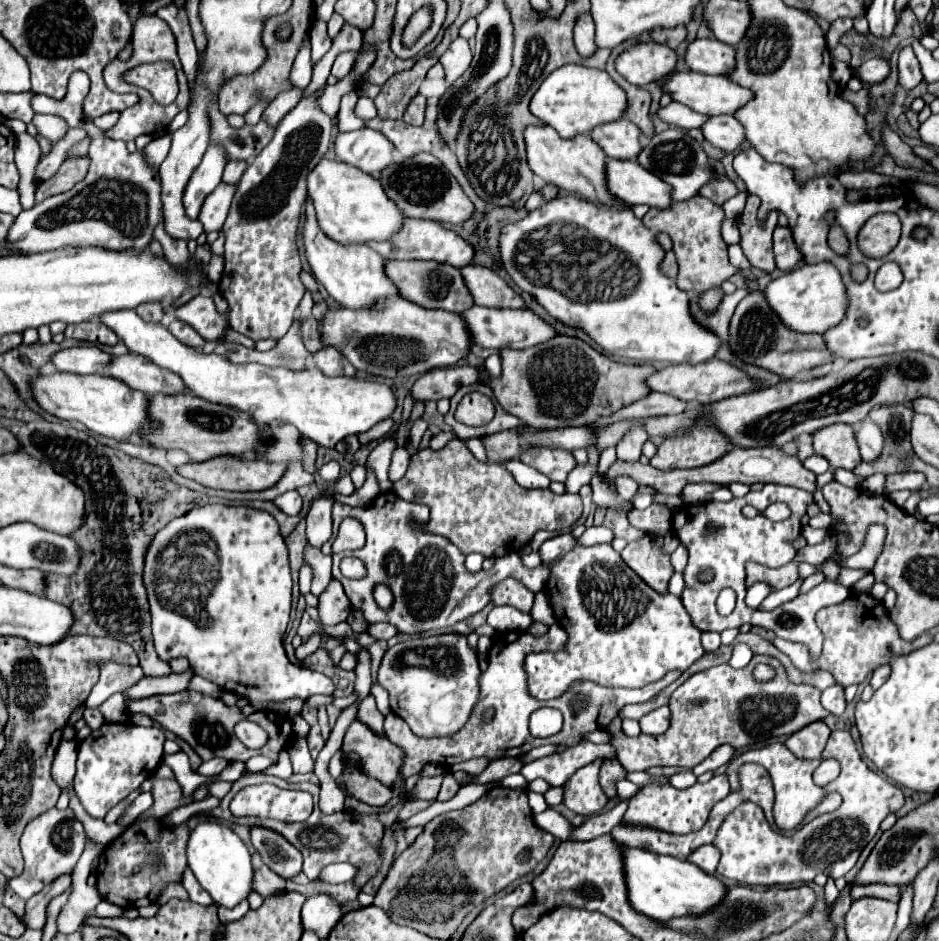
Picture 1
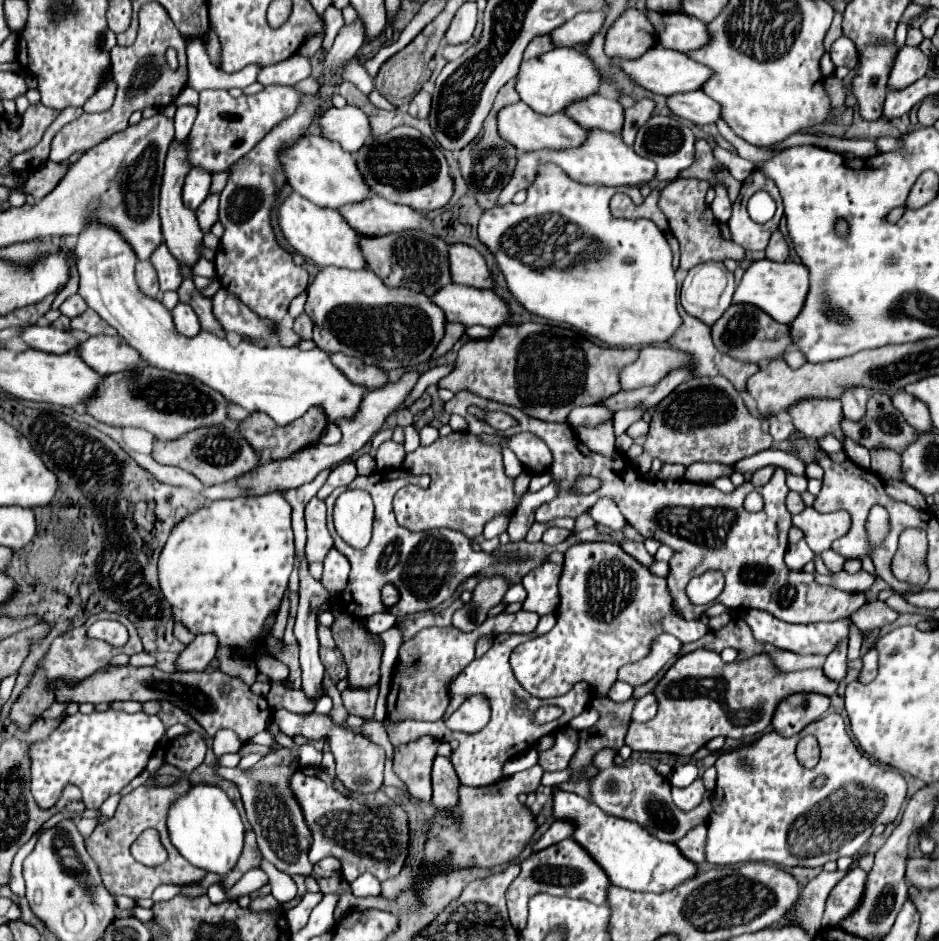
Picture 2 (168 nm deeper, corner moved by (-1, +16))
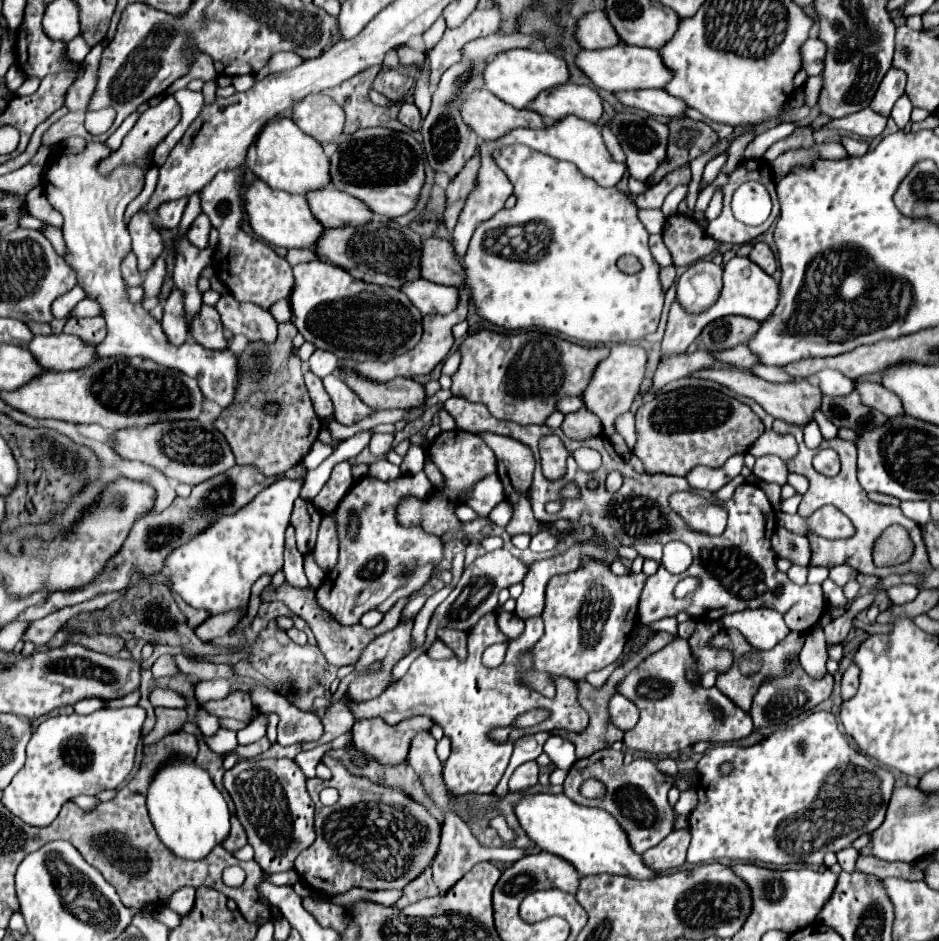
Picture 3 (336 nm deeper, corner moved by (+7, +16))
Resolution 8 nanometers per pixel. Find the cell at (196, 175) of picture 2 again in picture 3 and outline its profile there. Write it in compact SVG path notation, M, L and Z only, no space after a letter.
M174 200L172 204L164 204L164 208L158 208L156 216L152 218L154 226L160 230L176 228L180 224L184 208L186 208L186 200Z

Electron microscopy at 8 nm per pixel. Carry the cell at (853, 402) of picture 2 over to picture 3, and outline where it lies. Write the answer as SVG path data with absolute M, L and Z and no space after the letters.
M820 370L816 374L818 378L818 386L824 394L830 394L830 396L846 396L848 392L854 390L854 382L848 380L842 372L838 370Z

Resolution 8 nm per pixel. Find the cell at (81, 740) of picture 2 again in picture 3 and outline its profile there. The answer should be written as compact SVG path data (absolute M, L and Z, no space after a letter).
M142 706L102 708L86 716L72 712L72 714L62 714L62 716L44 720L36 728L32 740L28 742L28 748L26 748L28 756L26 756L24 768L14 776L14 780L2 794L2 806L10 810L14 816L18 816L20 820L24 820L26 824L44 828L44 826L50 826L52 820L56 820L62 804L72 796L80 796L80 794L94 796L100 790L118 788L134 766L134 754L136 754L144 720L146 720L146 710Z

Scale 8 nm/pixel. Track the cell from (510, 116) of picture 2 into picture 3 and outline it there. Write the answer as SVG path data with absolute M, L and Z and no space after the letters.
M474 90L460 106L464 124L482 140L504 136L508 128L542 128L542 118L528 108L512 108L488 90Z

